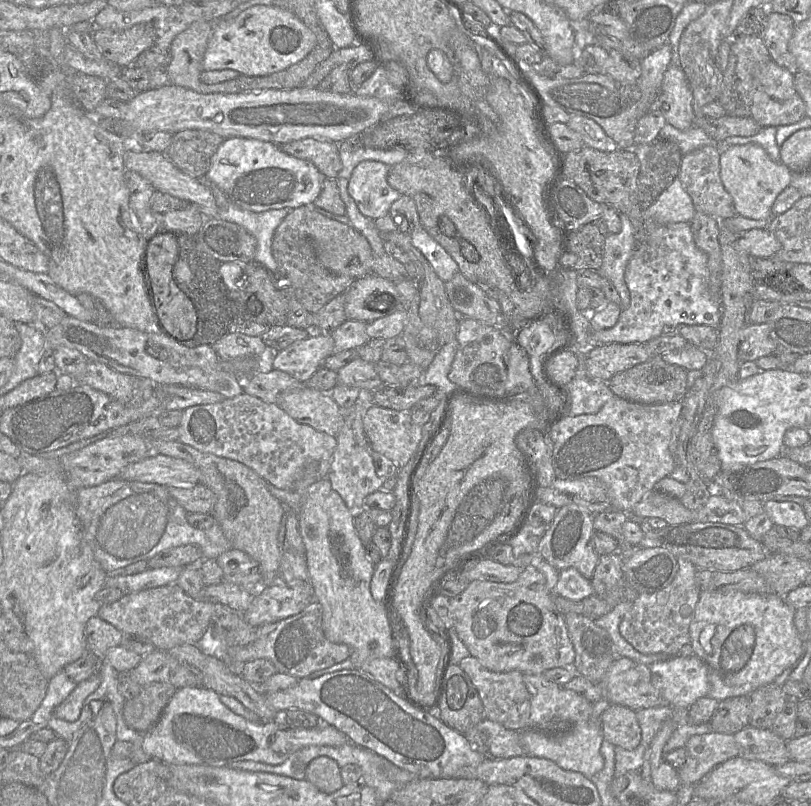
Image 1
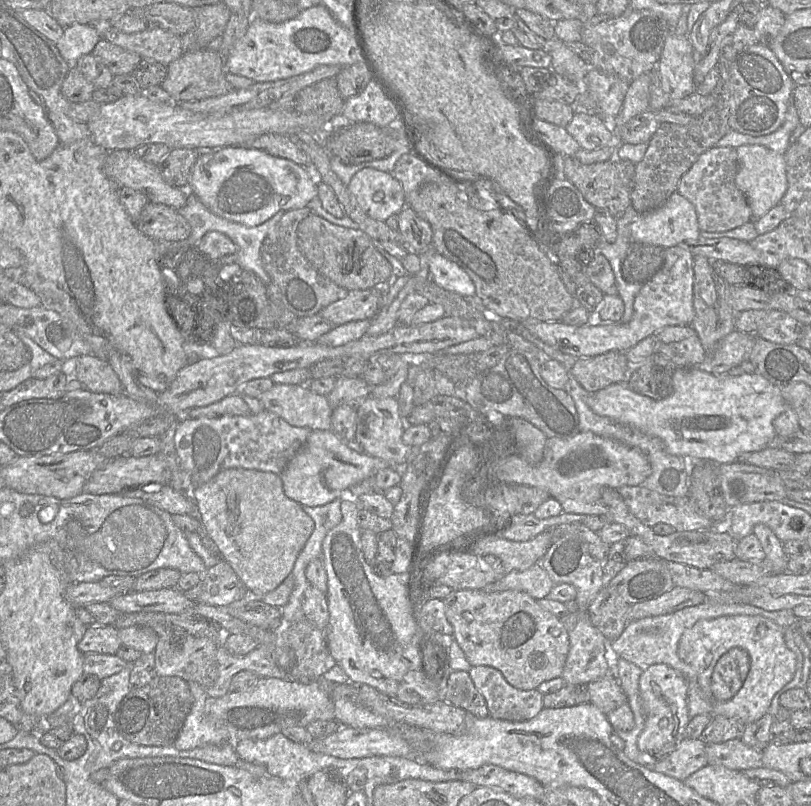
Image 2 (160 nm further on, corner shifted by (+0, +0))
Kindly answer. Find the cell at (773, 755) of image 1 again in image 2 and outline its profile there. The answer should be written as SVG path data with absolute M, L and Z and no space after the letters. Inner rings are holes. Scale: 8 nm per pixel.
M740 738L723 743L706 744L707 765L722 765L744 771L762 766L762 751L747 746Z

